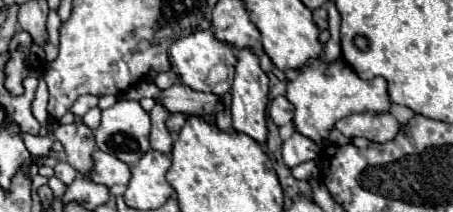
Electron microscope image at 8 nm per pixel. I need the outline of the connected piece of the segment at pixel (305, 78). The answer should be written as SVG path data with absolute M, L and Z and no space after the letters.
M321 58L311 60L299 70L299 76L289 82L287 86L287 98L295 106L295 128L303 136L311 140L323 140L327 138L333 124L349 114L357 112L373 112L373 114L385 114L389 112L391 100L385 86L385 78L377 76L373 80L361 80L351 66L347 66L343 60L337 60L335 64L327 64Z

